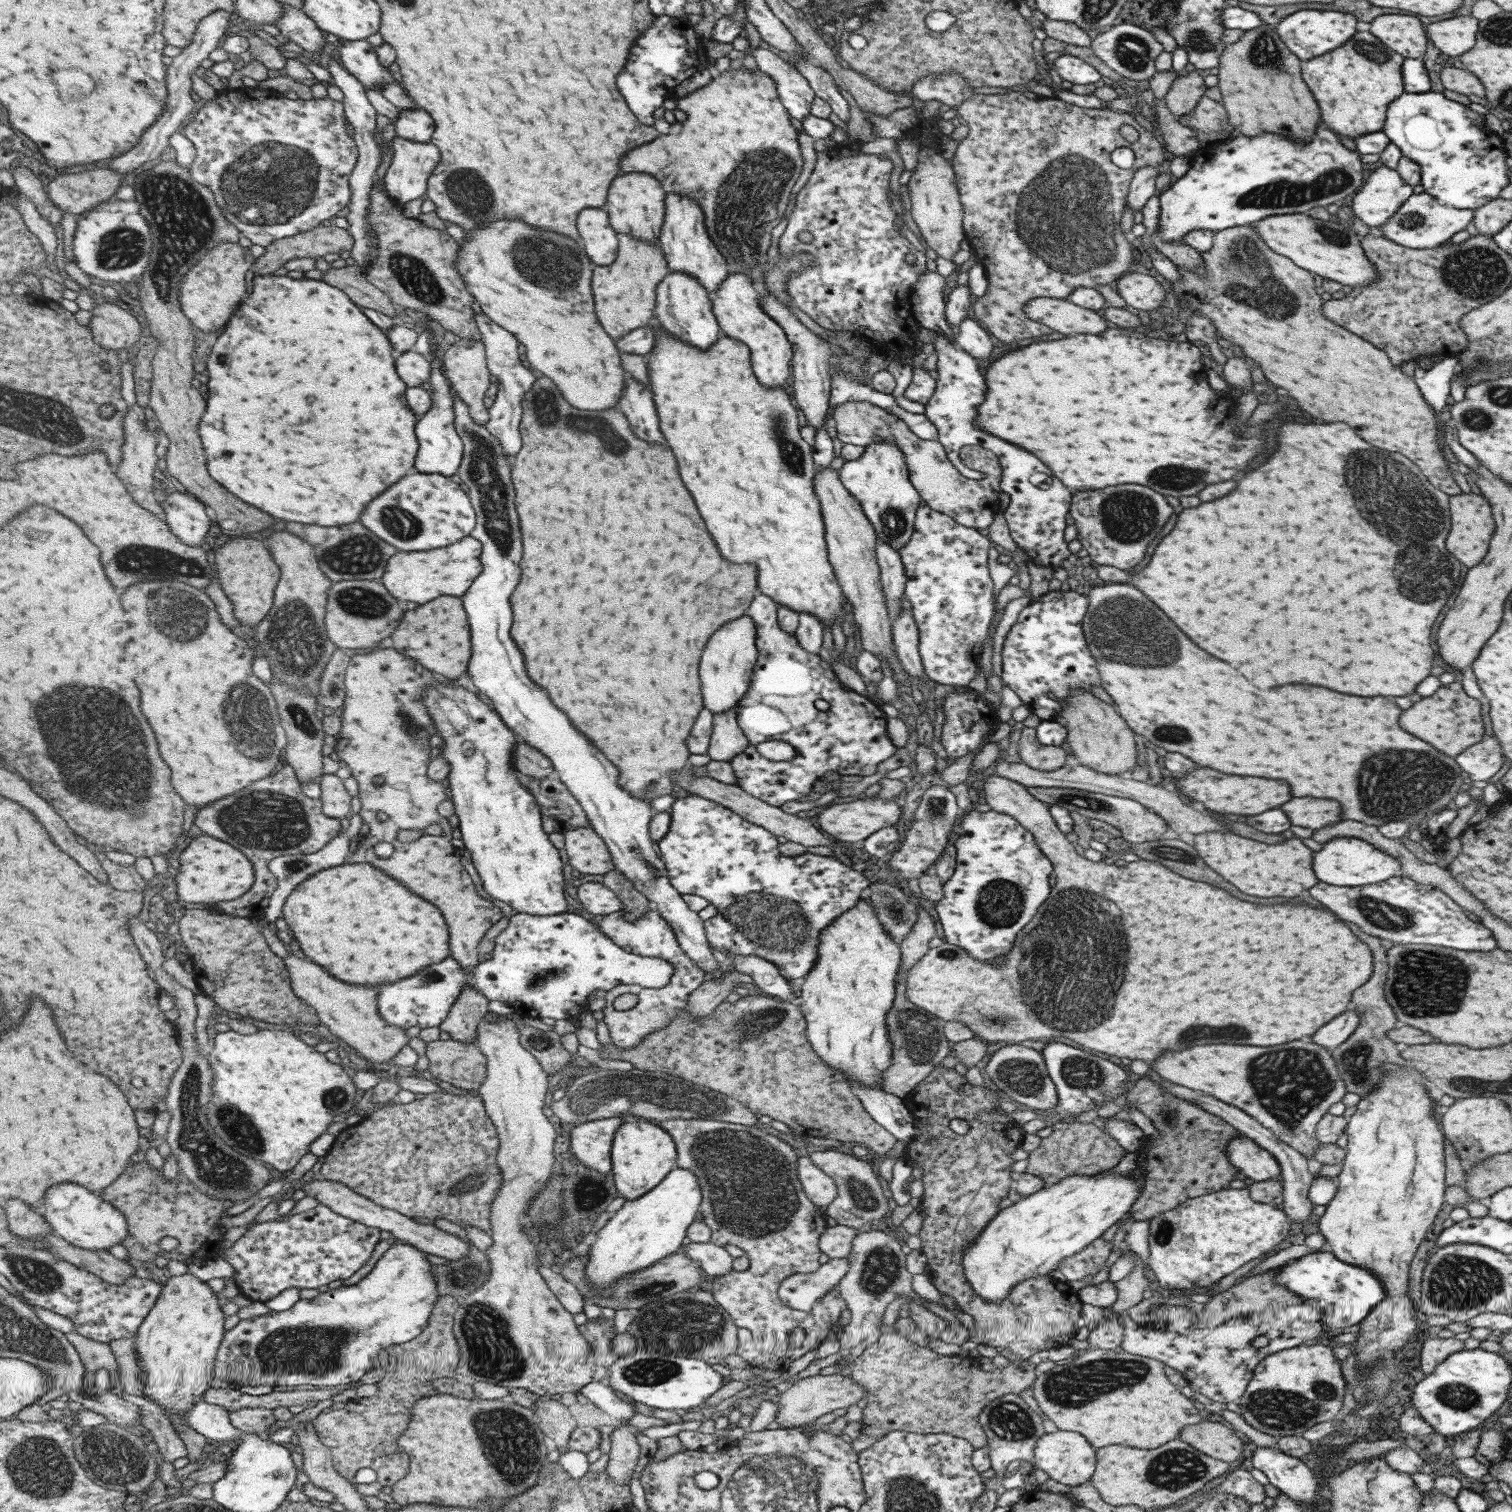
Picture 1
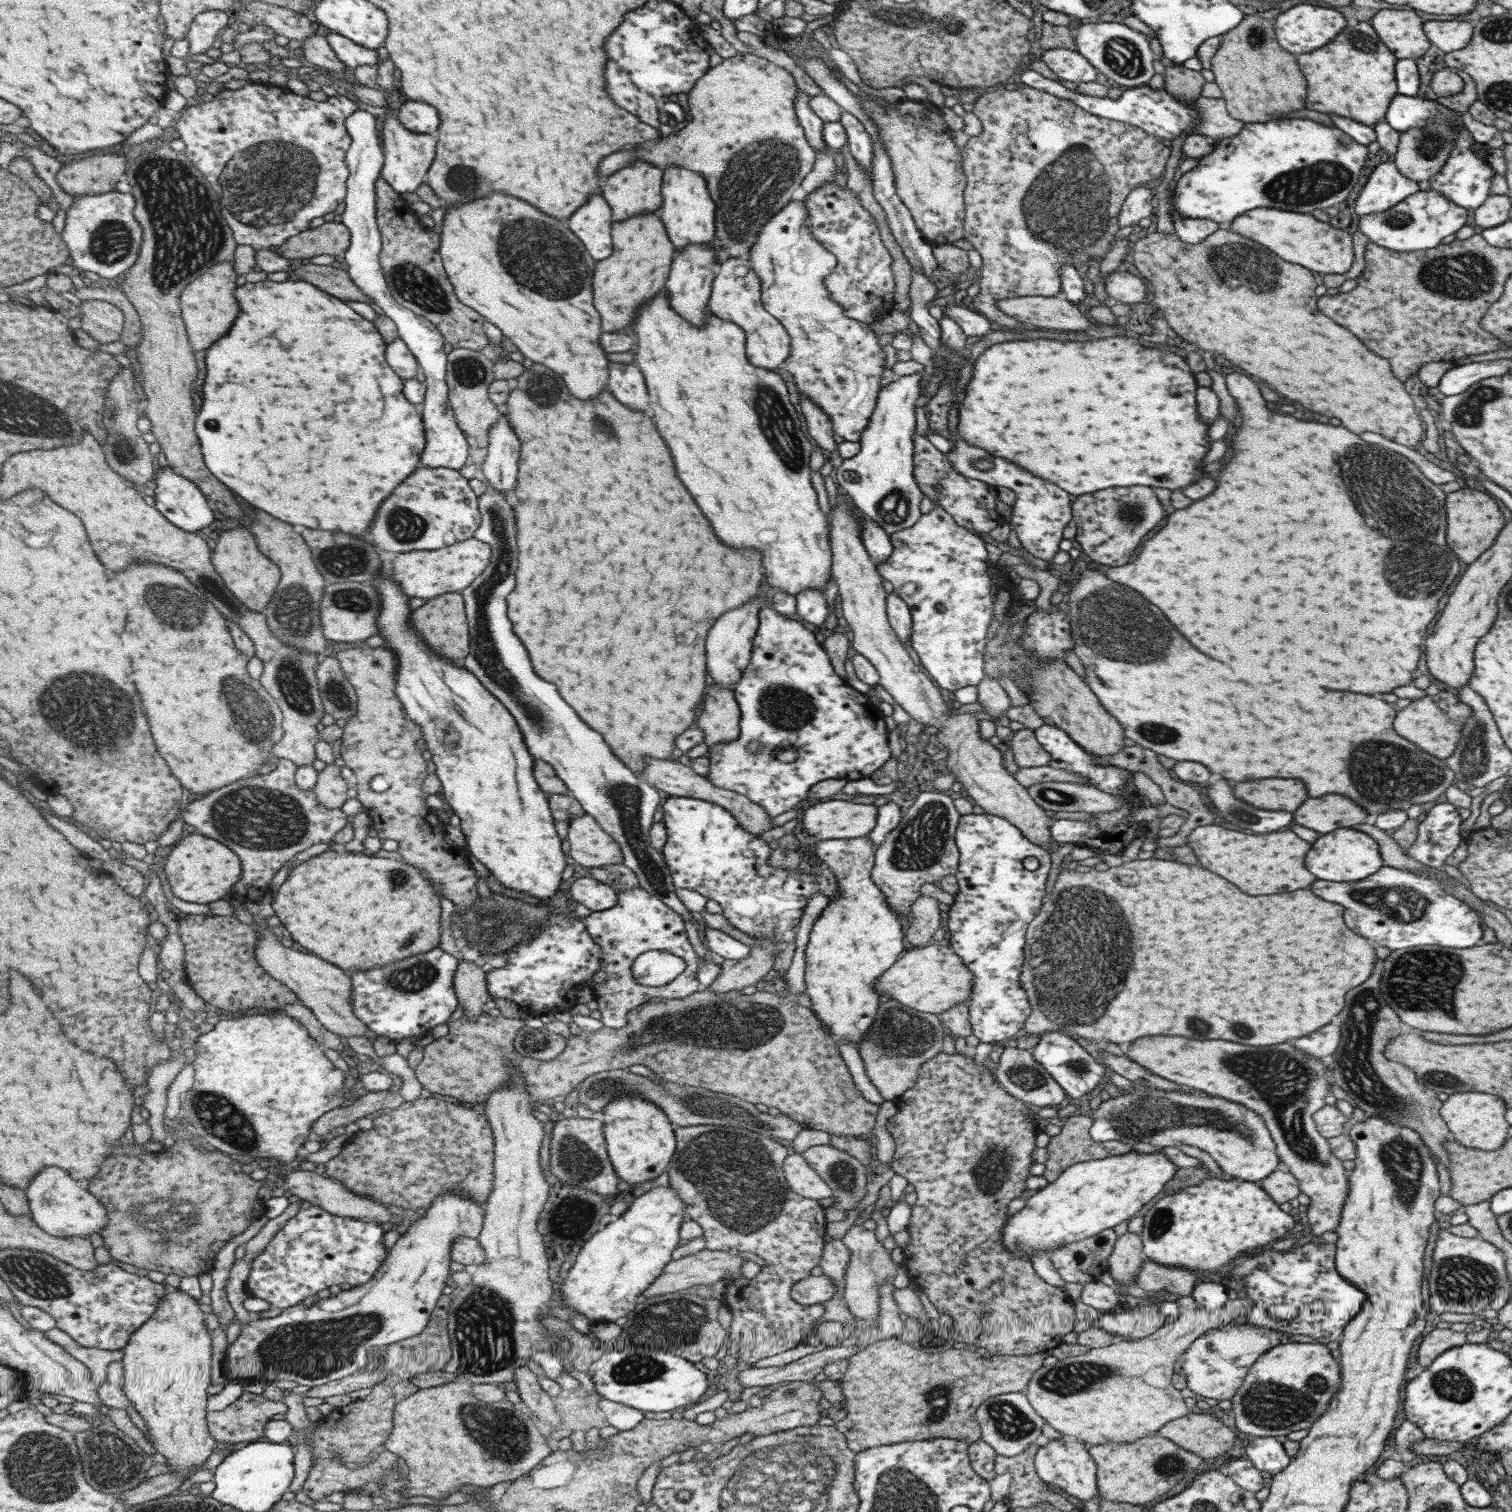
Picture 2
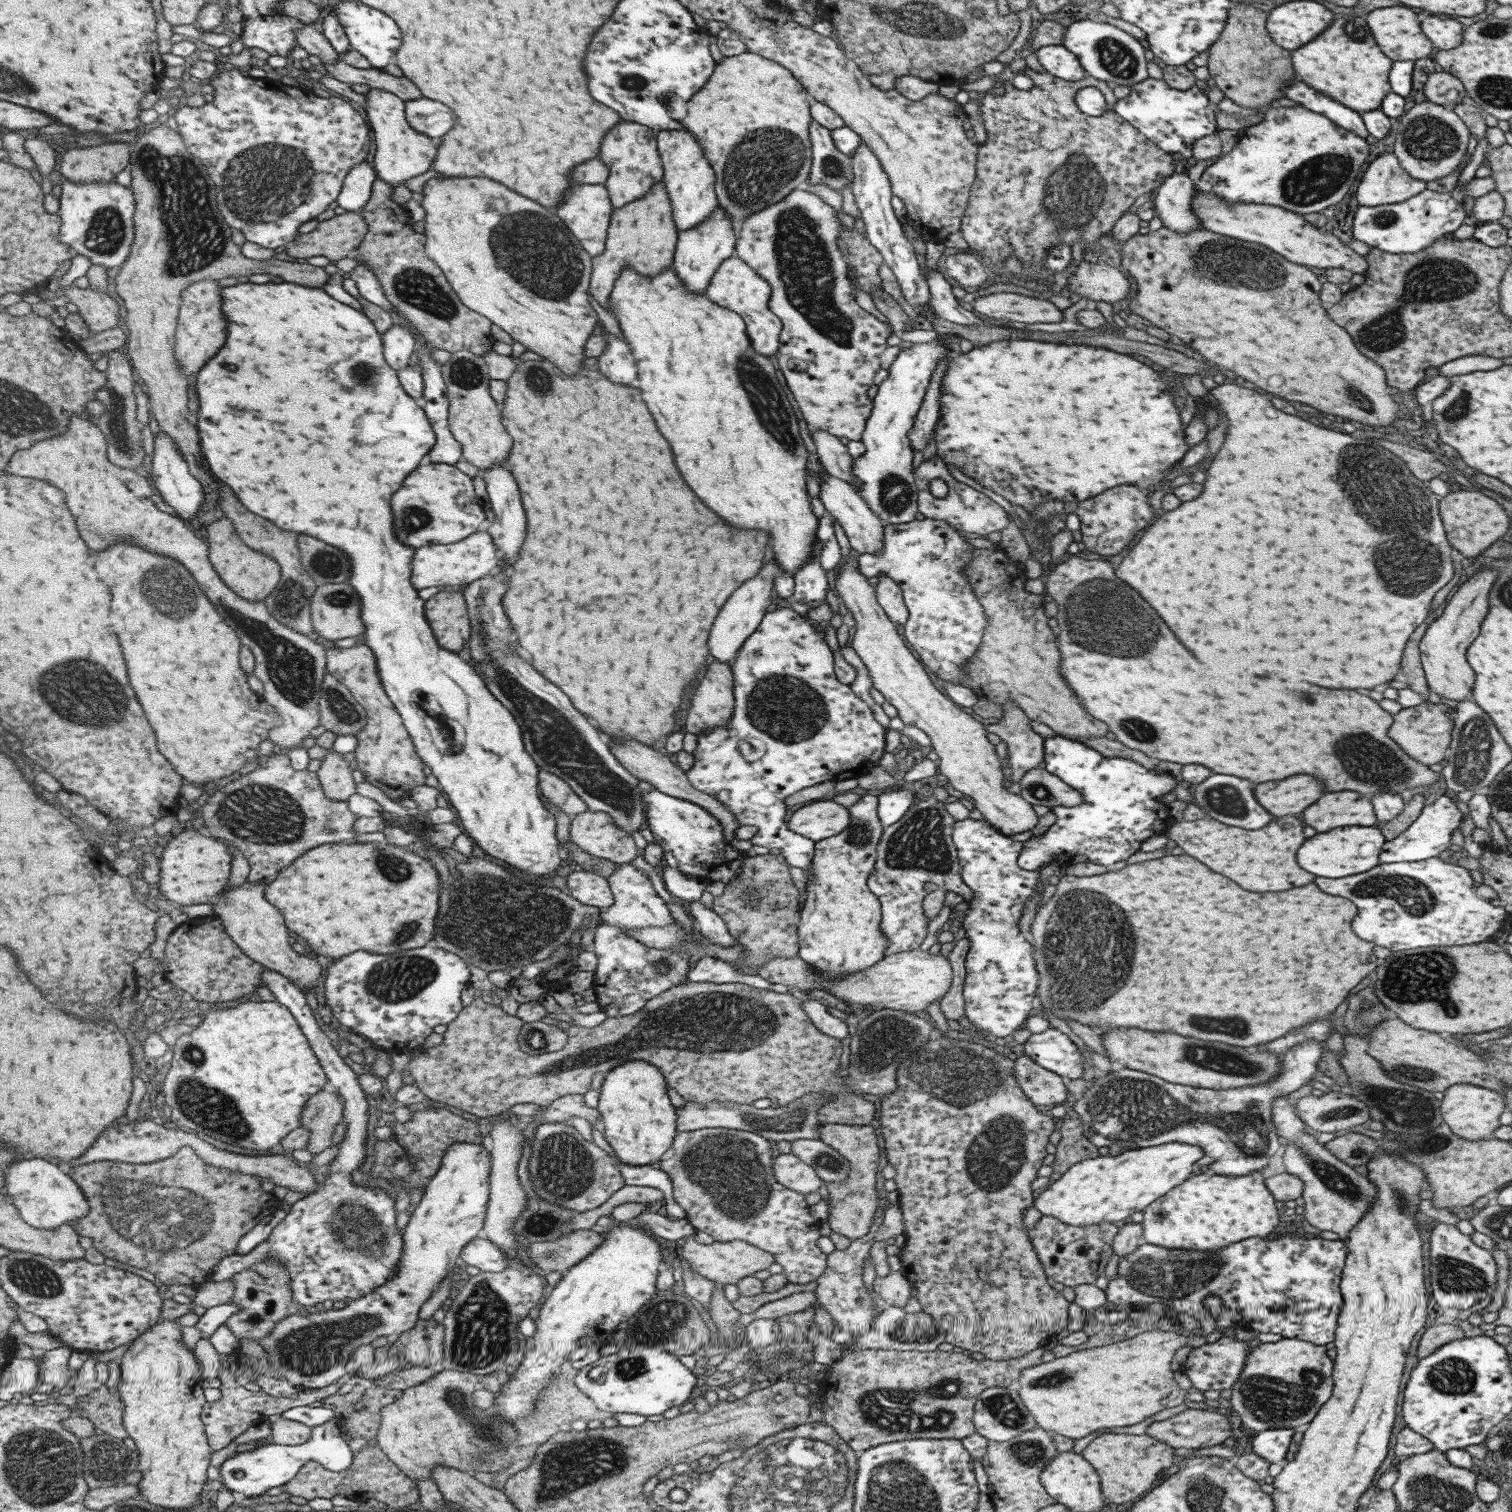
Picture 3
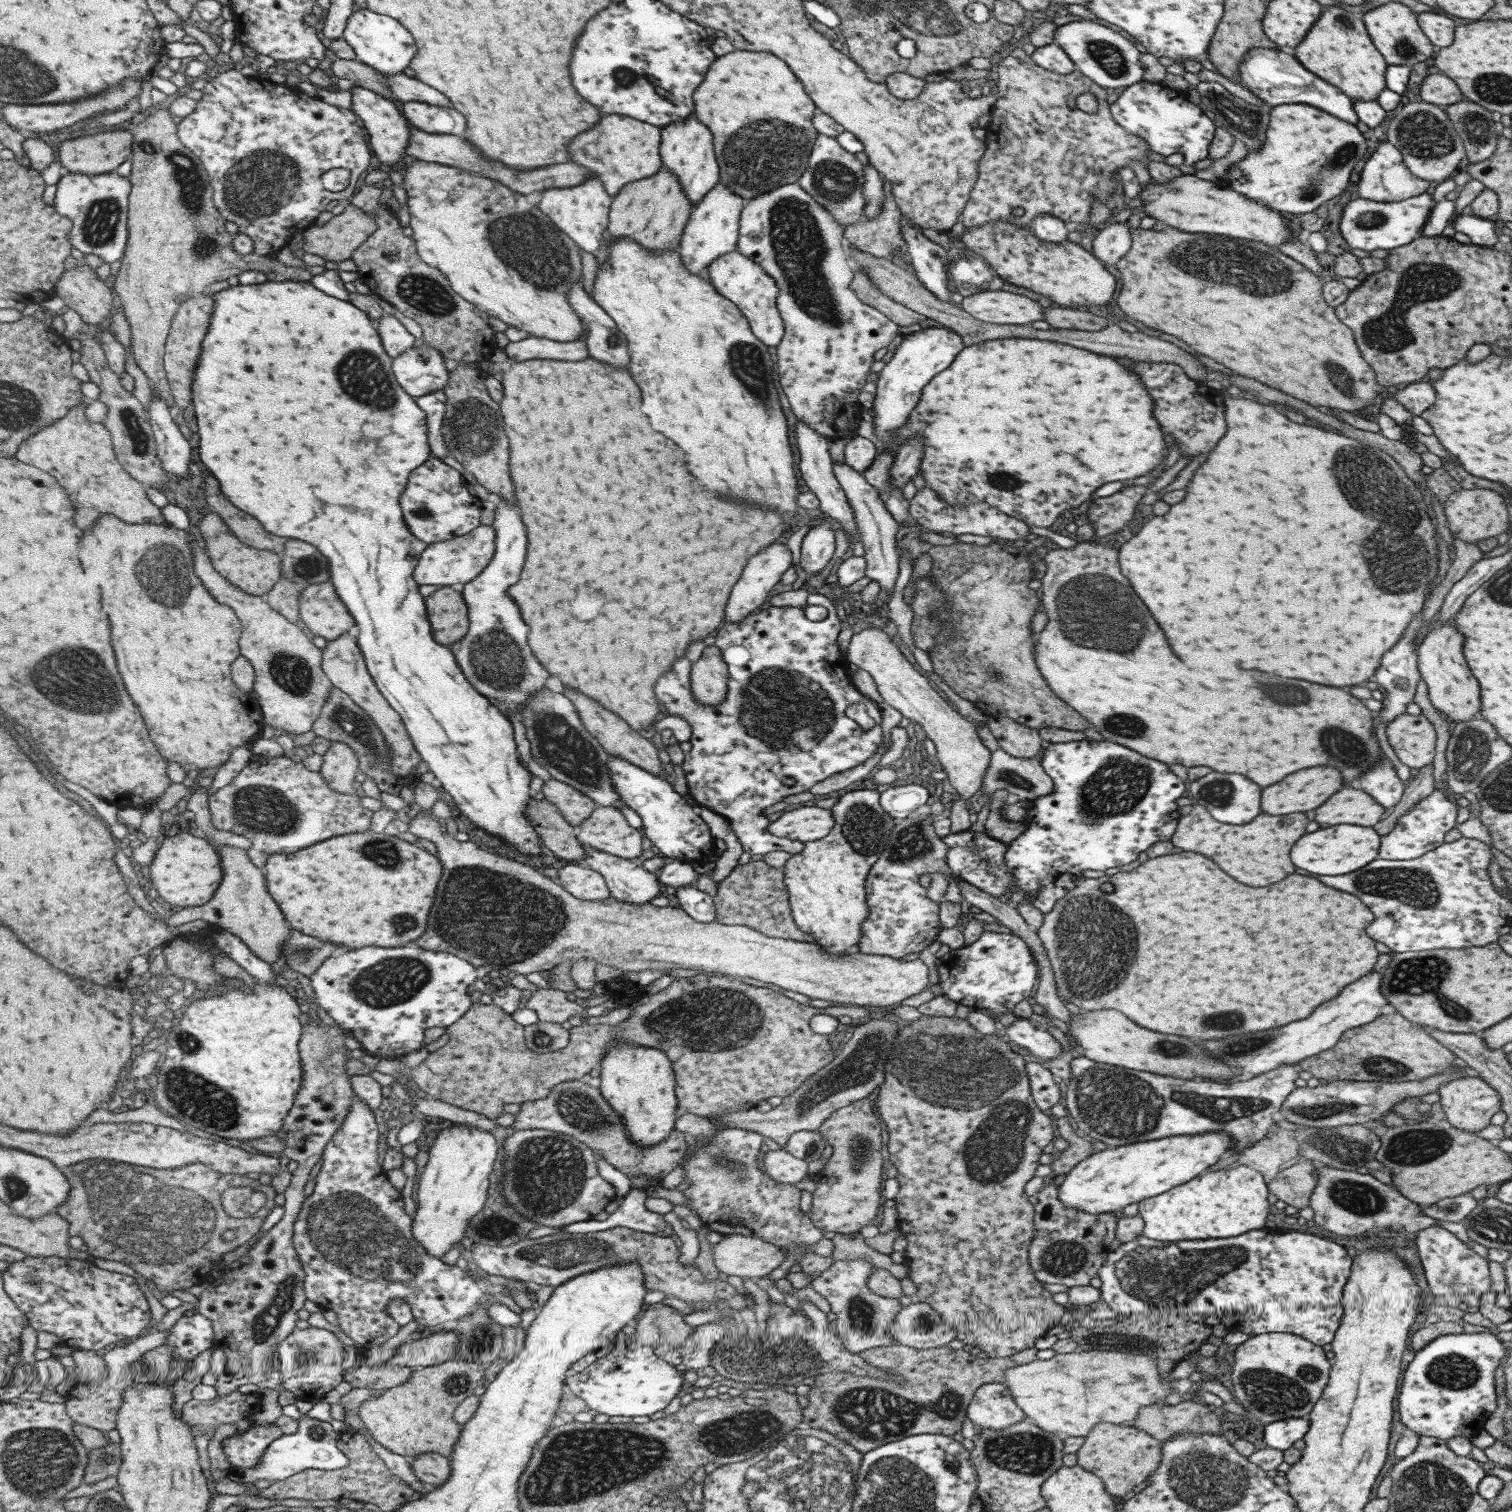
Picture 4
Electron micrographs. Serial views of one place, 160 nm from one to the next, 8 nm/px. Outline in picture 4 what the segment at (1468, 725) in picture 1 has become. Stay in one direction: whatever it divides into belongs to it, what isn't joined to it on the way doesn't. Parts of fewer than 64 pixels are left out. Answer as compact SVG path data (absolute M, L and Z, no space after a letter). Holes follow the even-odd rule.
M1401 714L1385 727L1387 742L1401 764L1410 769L1431 764L1435 757L1433 725L1421 714Z

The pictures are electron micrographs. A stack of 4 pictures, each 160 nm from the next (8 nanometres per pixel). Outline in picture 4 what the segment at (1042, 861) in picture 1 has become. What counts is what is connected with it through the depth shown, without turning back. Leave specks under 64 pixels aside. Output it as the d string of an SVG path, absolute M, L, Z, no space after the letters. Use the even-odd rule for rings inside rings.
M961 831L945 835L942 841L946 844L947 852L945 864L947 868L960 878L961 881L976 886L979 891L986 892L994 897L1012 892L1014 884L1012 876L1008 874L1007 867L1004 865L1003 855L1006 844L999 843L998 840L979 832ZM983 931L975 942L960 949L949 949L938 962L939 976L937 978L941 994L957 1004L976 1010L985 1008L993 1014L1012 1012L1013 1006L1020 1000L1027 999L1031 988L1034 988L1037 969L1033 964L1032 955L1023 940L1011 933Z

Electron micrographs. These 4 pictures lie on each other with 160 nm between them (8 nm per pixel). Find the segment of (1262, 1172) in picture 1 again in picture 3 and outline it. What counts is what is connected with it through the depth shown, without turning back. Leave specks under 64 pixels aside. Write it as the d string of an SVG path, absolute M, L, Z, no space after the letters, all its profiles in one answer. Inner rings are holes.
M1321 1040L1300 1042L1280 1056L1280 1073L1267 1082L1228 1089L1210 1089L1190 1087L1182 1084L1168 1083L1158 1076L1138 1070L1113 1066L1108 1073L1101 1072L1086 1085L1077 1097L1073 1110L1079 1116L1082 1133L1097 1148L1100 1146L1121 1146L1134 1149L1168 1142L1191 1143L1199 1146L1205 1154L1205 1170L1221 1176L1249 1176L1251 1172L1261 1172L1271 1160L1271 1156L1280 1148L1279 1136L1272 1123L1271 1107L1278 1096L1297 1090L1316 1073L1316 1066L1325 1050Z

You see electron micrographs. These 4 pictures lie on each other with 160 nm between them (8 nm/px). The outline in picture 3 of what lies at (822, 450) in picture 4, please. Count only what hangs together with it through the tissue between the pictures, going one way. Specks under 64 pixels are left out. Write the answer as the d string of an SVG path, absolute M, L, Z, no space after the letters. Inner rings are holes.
M821 470L821 478L823 481L819 485L818 498L830 518L833 521L837 520L843 529L851 549L858 554L872 554L873 551L883 548L885 523L871 512L855 488L845 481L830 476L824 470Z

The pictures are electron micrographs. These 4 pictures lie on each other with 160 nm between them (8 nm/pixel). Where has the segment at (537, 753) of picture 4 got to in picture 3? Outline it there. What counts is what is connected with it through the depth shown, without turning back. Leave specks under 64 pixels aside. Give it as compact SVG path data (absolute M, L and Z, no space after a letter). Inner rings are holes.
M505 572L493 578L486 575L467 585L463 591L473 628L469 642L471 656L486 675L490 692L510 709L522 727L526 750L538 766L563 777L569 788L583 799L587 810L609 814L619 830L631 834L631 830L645 824L638 780L611 753L609 743L603 736L599 736L599 732L571 706L567 694L561 688L555 688L553 682L543 678L529 662L515 656L513 650L505 646L511 636L511 626L501 602L509 588L505 582ZM547 696L553 696L553 704Z

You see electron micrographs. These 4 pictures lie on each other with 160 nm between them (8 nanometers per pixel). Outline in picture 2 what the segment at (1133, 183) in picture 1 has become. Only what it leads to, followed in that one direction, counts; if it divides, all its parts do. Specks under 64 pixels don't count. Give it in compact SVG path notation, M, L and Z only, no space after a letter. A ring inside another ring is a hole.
M1142 184L1142 186L1134 188L1126 196L1117 216L1118 229L1125 228L1126 226L1133 227L1139 220L1151 216L1153 208L1150 202L1153 195L1149 191L1149 186Z

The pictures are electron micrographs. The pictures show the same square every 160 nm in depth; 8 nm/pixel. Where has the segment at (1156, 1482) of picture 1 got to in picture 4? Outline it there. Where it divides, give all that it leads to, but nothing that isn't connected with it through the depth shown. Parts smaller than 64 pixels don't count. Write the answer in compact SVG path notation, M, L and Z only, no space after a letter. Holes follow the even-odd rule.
M1095 1424L1083 1438L1081 1448L1075 1453L1076 1464L1083 1470L1092 1472L1103 1483L1105 1492L1122 1497L1125 1493L1141 1484L1158 1467L1161 1456L1161 1443L1146 1432L1128 1427L1126 1424Z

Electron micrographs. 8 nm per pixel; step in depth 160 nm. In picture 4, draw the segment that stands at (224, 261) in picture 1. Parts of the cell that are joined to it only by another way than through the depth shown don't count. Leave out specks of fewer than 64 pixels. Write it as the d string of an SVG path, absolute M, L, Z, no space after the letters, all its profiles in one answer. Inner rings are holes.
M205 293L194 294L189 300L186 300L180 307L178 315L174 318L174 326L171 329L169 339L166 343L166 358L164 364L168 379L170 380L171 392L174 396L176 409L187 408L191 404L191 386L193 386L193 370L197 368L197 360L201 354L201 344L209 332L211 316L215 310L213 294L205 296Z

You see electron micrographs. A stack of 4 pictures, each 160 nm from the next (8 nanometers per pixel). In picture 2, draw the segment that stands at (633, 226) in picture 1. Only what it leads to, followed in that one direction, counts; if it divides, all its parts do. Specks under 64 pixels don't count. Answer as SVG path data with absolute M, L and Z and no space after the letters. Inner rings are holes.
M637 159L629 166L616 170L603 184L603 200L610 204L611 220L621 222L631 216L639 214L651 214L659 210L662 199L660 195L662 170L647 161Z

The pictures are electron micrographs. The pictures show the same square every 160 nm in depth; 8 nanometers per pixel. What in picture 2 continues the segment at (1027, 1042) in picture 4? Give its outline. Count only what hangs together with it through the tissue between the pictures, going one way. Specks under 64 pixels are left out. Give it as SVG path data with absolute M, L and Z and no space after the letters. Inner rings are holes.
M1059 1031L1041 1033L1035 1046L1030 1049L1035 1062L1047 1071L1047 1074L1066 1092L1066 1096L1077 1099L1087 1094L1098 1083L1108 1080L1105 1077L1105 1066L1097 1063L1075 1040L1067 1034Z

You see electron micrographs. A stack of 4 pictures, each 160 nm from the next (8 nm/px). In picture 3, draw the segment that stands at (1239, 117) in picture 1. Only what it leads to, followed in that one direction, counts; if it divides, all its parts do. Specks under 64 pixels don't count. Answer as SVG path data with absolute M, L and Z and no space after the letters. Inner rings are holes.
M1231 4L1228 8L1227 18L1217 40L1208 48L1206 67L1211 79L1214 80L1218 96L1223 96L1234 102L1237 106L1248 109L1266 109L1272 100L1284 97L1282 88L1297 78L1292 67L1290 51L1275 44L1266 31L1265 12L1245 4Z

